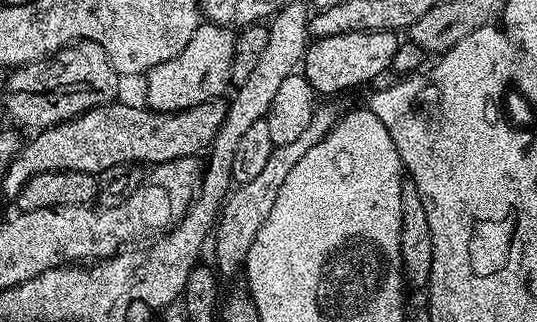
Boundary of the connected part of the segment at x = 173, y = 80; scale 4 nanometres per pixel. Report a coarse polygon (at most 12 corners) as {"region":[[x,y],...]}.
{"region":[[201,22],[170,61],[147,72],[144,95],[171,113],[221,98],[237,32]]}

